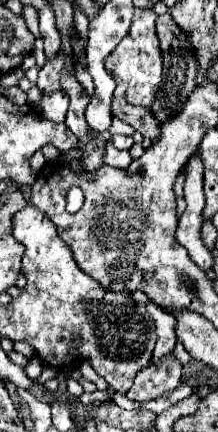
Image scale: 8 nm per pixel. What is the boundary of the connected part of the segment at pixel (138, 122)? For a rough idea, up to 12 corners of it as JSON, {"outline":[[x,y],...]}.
{"outline":[[116,79],[114,117],[150,141],[160,137],[158,121],[146,107],[124,101],[124,83]]}

